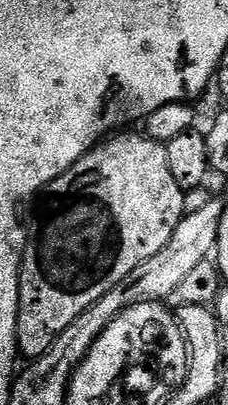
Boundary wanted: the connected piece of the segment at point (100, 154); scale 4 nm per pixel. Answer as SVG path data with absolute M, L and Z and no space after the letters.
M116 134L97 144L78 162L74 162L74 166L70 166L70 170L66 170L66 174L62 174L54 183L48 185L46 191L39 197L40 209L37 210L36 216L40 219L40 225L37 226L36 232L34 228L28 237L24 261L20 267L20 301L18 302L18 326L16 327L16 346L19 355L28 356L29 361L45 356L50 350L50 346L54 346L54 338L58 338L58 334L62 334L62 330L66 330L66 326L70 326L70 322L74 322L74 318L78 318L78 314L82 314L90 306L94 306L94 302L98 302L98 298L102 298L102 294L114 290L114 286L118 286L118 282L122 282L122 278L126 278L126 274L138 270L138 266L142 266L142 262L154 258L154 254L158 254L158 250L162 250L162 246L166 246L166 242L170 242L170 234L174 234L178 222L186 215L184 191L180 189L178 182L174 182L174 174L170 174L167 147L157 144L154 140L149 140L144 134L139 134L140 136L124 135L128 134Z

